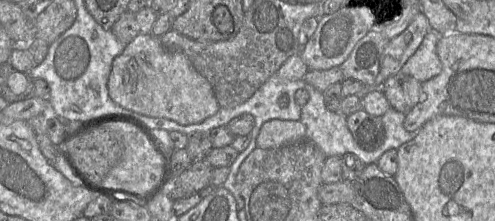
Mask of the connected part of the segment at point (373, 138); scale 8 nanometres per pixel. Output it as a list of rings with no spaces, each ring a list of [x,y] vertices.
[[[361,109],[346,117],[347,126],[357,143],[365,150],[380,147],[385,139],[381,117],[375,117]]]

